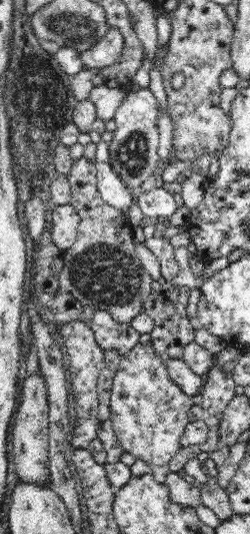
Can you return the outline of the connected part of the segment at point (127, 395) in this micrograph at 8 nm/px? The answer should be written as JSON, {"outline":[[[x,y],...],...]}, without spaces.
{"outline":[[[151,341],[147,344],[136,344],[124,357],[121,358],[118,371],[113,377],[111,387],[110,419],[118,441],[124,451],[136,459],[144,461],[156,472],[156,482],[165,484],[169,471],[169,461],[180,451],[180,438],[184,435],[189,424],[188,412],[193,406],[190,397],[168,377],[166,362],[169,357],[161,357],[154,353]]]}

